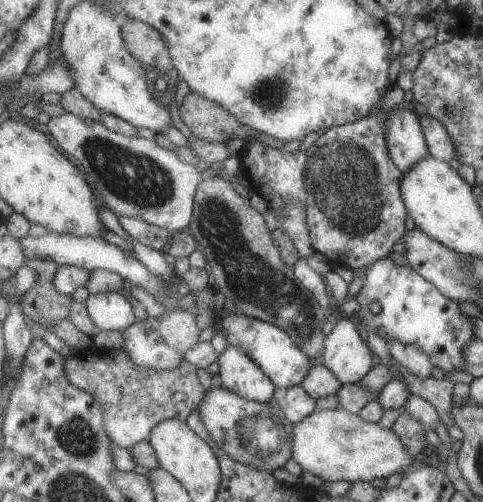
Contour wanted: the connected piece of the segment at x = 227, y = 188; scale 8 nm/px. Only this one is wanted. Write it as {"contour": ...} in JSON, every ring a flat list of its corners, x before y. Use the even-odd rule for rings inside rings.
{"contour":[[222,177,203,180,195,199,189,230,199,246,204,248,210,272,214,274,217,296,230,300,232,306,238,308,238,313,277,324,285,330,290,328,298,346,320,363,327,337,322,333,322,324,326,324,329,317,318,320,318,312,314,312,314,298,298,280,295,268,286,264,262,213,250,204,248,197,240,196,230,181]]}

